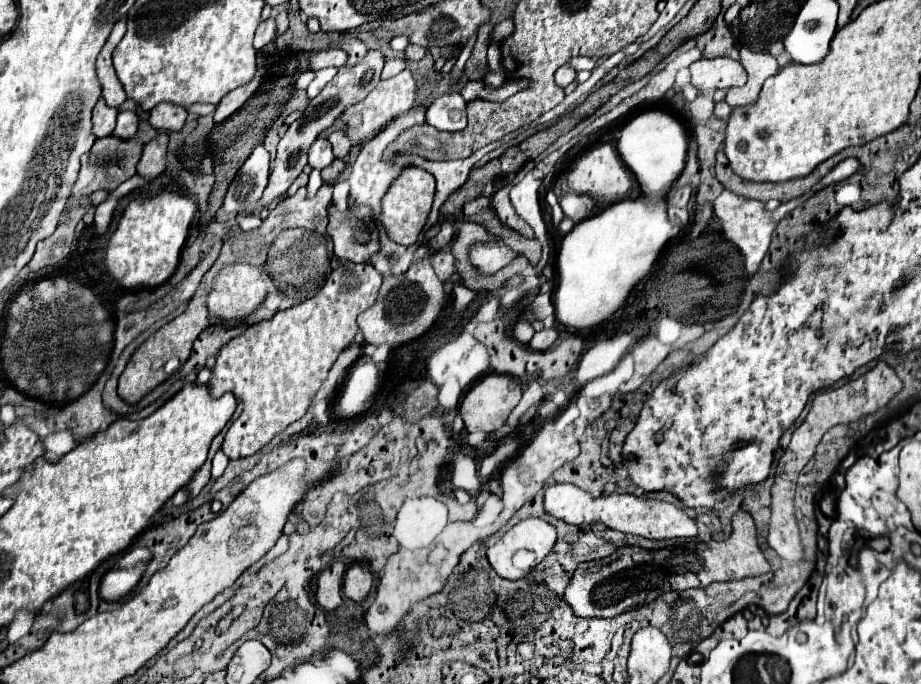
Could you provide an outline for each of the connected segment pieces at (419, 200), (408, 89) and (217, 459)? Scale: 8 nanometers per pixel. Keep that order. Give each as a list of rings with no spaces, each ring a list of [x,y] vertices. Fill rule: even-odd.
[[[406,167],[400,171],[400,175],[392,181],[390,189],[382,197],[382,211],[378,215],[378,221],[386,229],[388,237],[400,245],[414,245],[432,207],[434,199],[434,177],[420,167]]]
[[[404,69],[398,75],[390,77],[390,79],[382,79],[370,93],[366,99],[362,99],[360,103],[354,103],[350,107],[344,109],[344,113],[340,115],[340,121],[346,125],[346,135],[352,141],[352,145],[364,145],[368,143],[378,131],[382,131],[390,121],[406,115],[408,111],[412,111],[416,107],[416,81],[412,79],[410,71]]]
[[[220,449],[218,450],[218,453],[214,455],[212,460],[211,477],[213,479],[218,479],[218,477],[224,473],[226,465],[228,465],[228,457],[226,457],[226,455],[224,455]]]

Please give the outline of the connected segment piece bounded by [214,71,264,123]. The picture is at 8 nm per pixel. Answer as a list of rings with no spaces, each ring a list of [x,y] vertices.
[[[258,71],[256,77],[254,77],[250,83],[246,83],[246,85],[242,85],[242,87],[234,89],[232,93],[228,93],[228,95],[218,103],[216,113],[214,113],[214,121],[220,123],[220,121],[224,121],[226,117],[230,117],[234,111],[238,111],[238,109],[246,103],[246,99],[256,91],[256,87],[262,83],[262,77],[264,77],[264,73]]]

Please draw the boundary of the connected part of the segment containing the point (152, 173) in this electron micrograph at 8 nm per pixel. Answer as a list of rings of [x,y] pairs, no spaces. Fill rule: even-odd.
[[[162,133],[144,145],[140,161],[136,165],[136,171],[140,175],[154,179],[166,169],[166,143],[168,143],[168,135]]]

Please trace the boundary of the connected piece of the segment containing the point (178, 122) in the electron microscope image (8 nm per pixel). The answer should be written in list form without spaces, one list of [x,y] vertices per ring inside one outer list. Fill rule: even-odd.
[[[162,103],[150,111],[150,125],[156,129],[180,131],[186,121],[186,115],[188,115],[188,111],[184,107],[178,107],[172,103]]]

